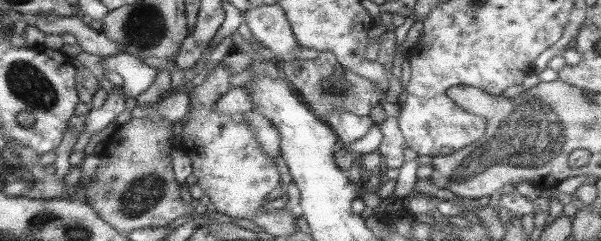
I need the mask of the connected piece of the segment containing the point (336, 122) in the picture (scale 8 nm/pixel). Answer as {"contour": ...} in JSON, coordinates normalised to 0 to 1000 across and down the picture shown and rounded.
{"contour":[[[557,456],[546,481],[532,485],[532,498],[539,502],[556,544],[561,581],[572,606],[602,573],[622,519],[612,477],[601,485],[579,465],[557,465]]]}

